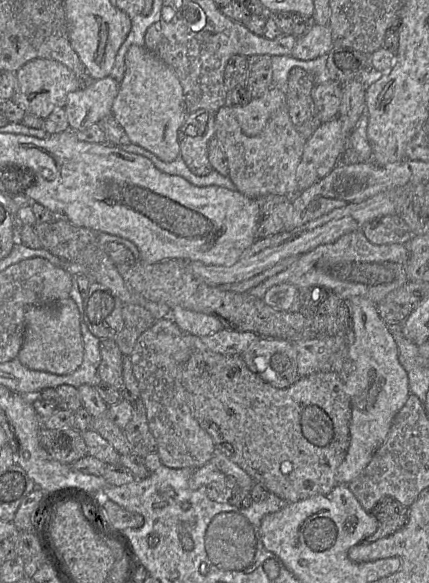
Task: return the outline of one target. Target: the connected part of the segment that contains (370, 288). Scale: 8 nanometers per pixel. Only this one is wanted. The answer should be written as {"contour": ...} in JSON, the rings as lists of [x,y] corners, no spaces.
{"contour":[[[356,230],[334,243],[320,245],[300,255],[290,267],[262,281],[248,293],[262,299],[272,286],[286,283],[298,289],[318,286],[332,291],[346,302],[362,297],[377,305],[390,292],[408,282],[405,269],[408,255],[407,244],[375,245],[368,241],[362,230]]]}

